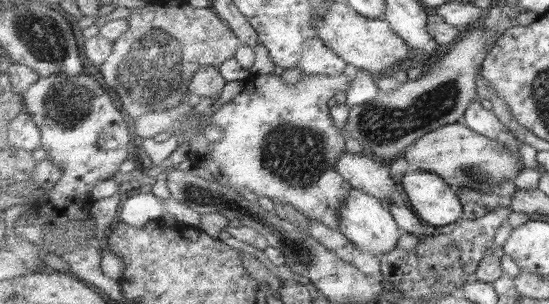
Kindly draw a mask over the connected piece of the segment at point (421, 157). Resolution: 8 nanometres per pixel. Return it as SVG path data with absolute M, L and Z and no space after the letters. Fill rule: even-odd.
M452 123L418 139L404 154L407 163L422 170L440 175L454 188L467 187L485 192L496 191L504 179L514 179L524 167L519 153L510 151L498 139L490 139L469 126Z

